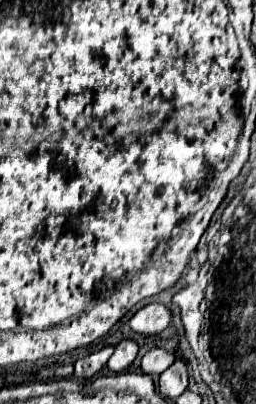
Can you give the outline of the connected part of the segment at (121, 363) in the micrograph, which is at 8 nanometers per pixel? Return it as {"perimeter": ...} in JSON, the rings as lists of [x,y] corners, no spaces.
{"perimeter":[[[130,339],[122,341],[116,345],[116,351],[114,355],[108,359],[108,369],[112,373],[122,373],[126,367],[130,367],[130,363],[136,359],[136,353],[138,353],[138,345]]]}

